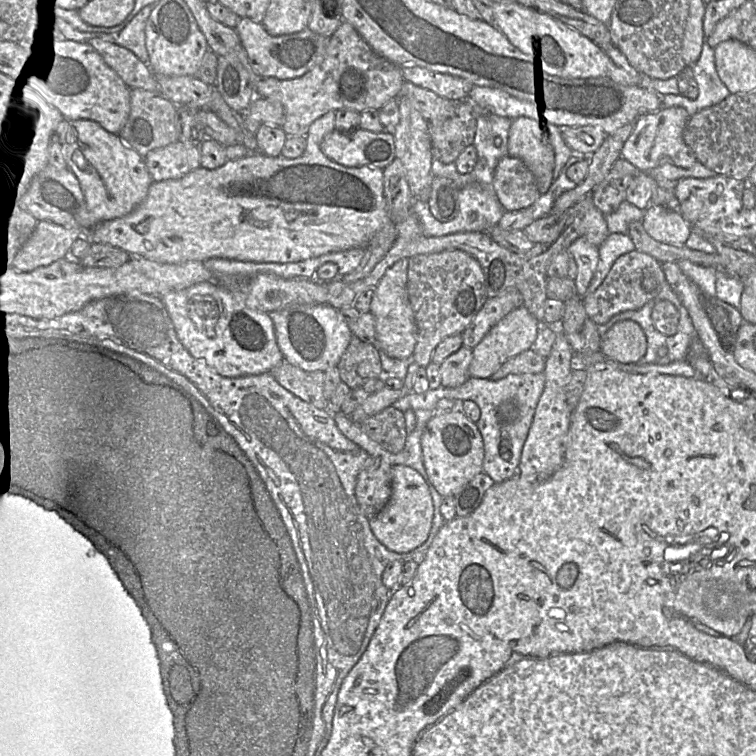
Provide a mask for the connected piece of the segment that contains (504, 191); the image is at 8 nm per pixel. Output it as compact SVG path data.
M510 155L499 160L493 187L505 212L526 209L541 195L532 173L522 161Z

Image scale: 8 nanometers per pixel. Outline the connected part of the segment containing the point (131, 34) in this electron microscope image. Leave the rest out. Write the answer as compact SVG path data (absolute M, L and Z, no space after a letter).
M155 4L141 9L128 25L116 35L115 43L133 52L142 62L148 64L149 55L145 41L145 27Z

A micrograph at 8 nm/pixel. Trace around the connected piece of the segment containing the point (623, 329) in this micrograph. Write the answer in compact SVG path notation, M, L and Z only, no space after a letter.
M634 320L618 321L601 335L601 352L622 364L637 363L646 351L646 334Z

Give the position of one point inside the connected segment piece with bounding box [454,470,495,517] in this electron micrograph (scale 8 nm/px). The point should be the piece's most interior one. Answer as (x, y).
(468, 498)

